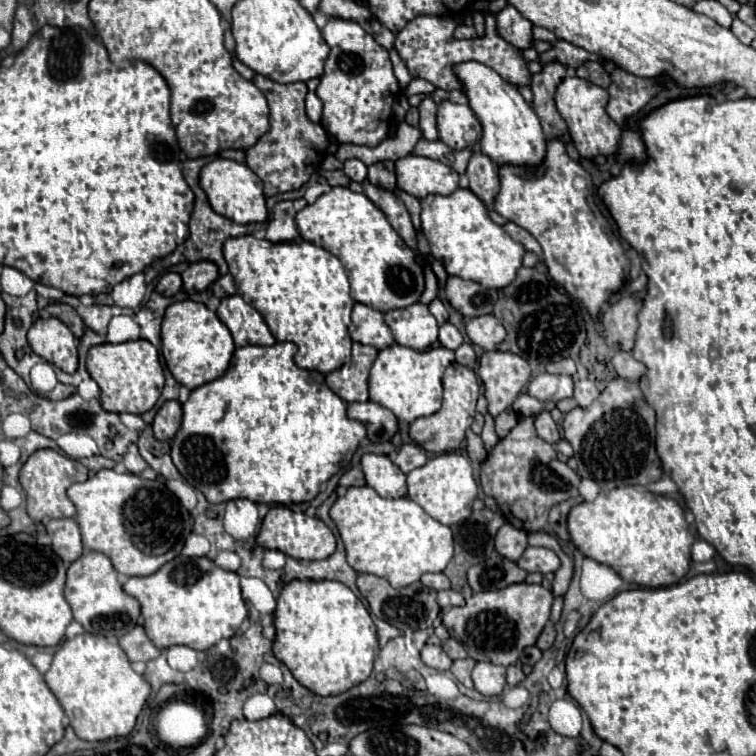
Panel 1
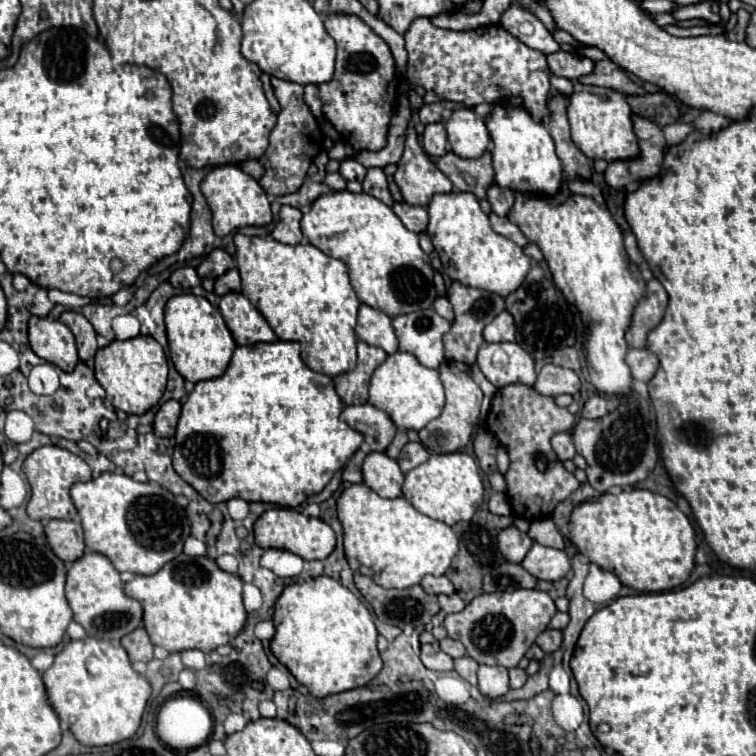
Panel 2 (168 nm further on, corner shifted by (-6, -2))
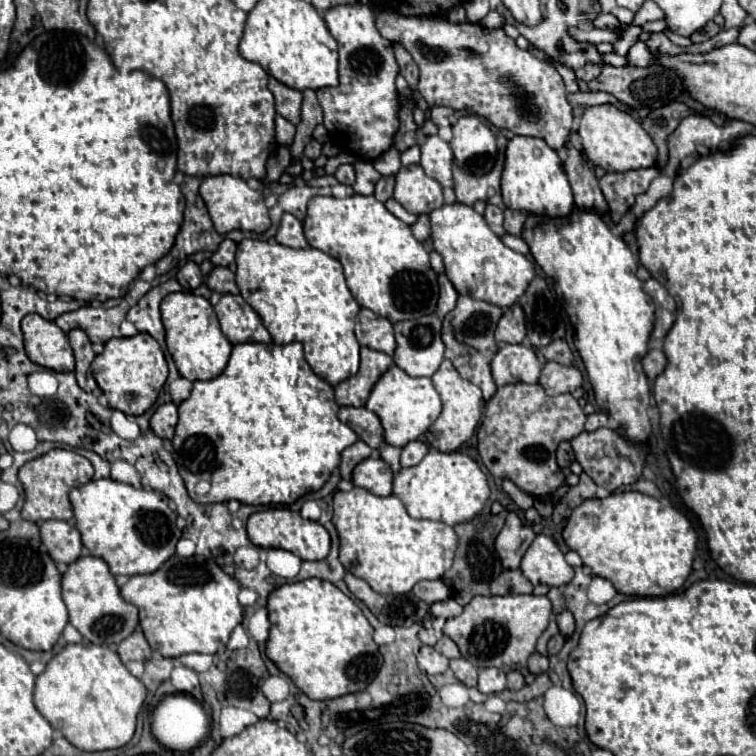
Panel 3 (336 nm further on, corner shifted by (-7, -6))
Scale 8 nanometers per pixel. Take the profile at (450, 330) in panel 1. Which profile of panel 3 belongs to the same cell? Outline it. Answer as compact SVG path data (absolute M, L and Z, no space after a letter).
M444 273L438 275L438 283L440 283L440 299L438 299L436 315L438 315L438 317L444 317L448 311L452 311L452 307L456 307L458 293L456 293L454 285L450 283L450 279L448 279Z

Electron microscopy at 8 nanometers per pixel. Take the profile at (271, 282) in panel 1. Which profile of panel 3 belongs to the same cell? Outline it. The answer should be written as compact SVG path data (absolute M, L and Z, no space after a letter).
M244 239L238 243L236 251L236 285L240 289L240 295L248 305L254 307L254 311L262 317L264 327L272 335L272 343L284 345L292 341L300 341L304 345L304 355L308 365L314 369L320 379L328 381L332 387L336 387L340 381L356 375L358 363L360 363L360 345L354 335L354 323L356 315L360 311L360 305L352 297L342 265L338 259L306 247L306 249L292 249L284 247L276 241L258 241L258 239Z

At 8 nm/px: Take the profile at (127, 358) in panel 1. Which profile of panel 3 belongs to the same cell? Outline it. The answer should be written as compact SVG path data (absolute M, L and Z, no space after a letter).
M138 333L134 337L118 337L104 343L104 351L92 361L92 373L112 409L126 415L142 415L158 399L168 377L168 365L156 339L148 333Z

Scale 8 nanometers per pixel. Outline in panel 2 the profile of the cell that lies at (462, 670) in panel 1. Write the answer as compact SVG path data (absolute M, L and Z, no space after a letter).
M471 657L455 659L455 671L457 671L465 681L469 681L471 685L477 685L477 669L479 669L479 663L475 663L475 659L471 659Z

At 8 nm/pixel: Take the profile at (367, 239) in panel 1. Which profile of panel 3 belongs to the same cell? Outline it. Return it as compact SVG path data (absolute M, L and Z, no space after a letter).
M358 193L344 199L312 197L308 201L308 213L304 219L304 235L314 249L328 253L342 263L346 283L360 307L366 307L386 317L392 323L398 323L404 319L418 319L422 315L430 315L436 311L438 283L436 283L436 273L428 271L430 269L428 251L412 235L410 227L404 221L400 221L396 215L392 215L384 207L384 203L380 203L376 197L372 195L366 197Z

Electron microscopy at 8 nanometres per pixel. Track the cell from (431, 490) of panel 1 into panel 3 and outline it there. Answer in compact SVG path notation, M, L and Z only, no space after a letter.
M428 451L428 455L416 467L402 467L394 475L392 485L392 493L404 503L410 517L442 521L446 525L458 525L474 519L490 497L490 487L484 471L474 459L458 451Z

